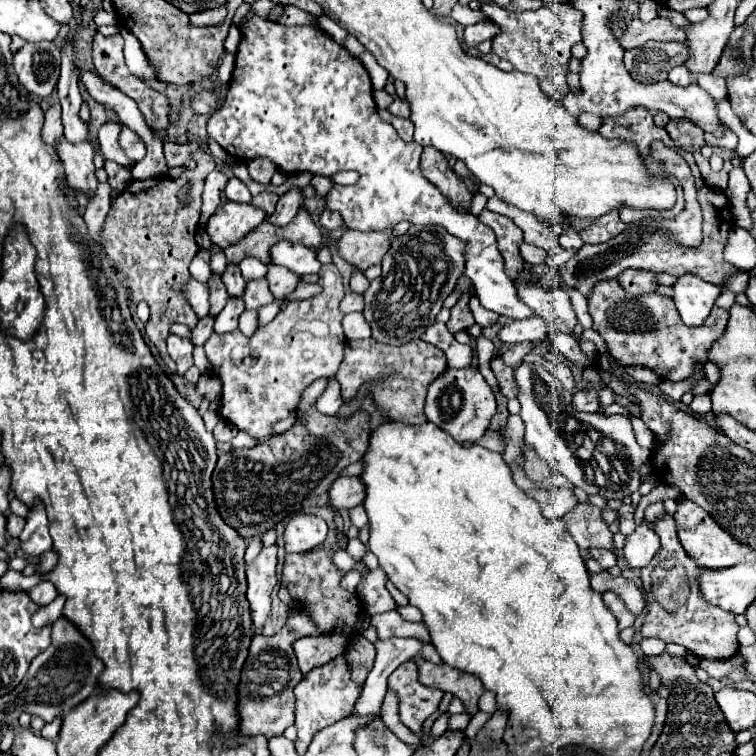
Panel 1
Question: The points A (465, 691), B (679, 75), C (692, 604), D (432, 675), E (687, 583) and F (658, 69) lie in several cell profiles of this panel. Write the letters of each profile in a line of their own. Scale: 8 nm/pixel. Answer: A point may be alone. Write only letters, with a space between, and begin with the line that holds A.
A D
B
C E
F

